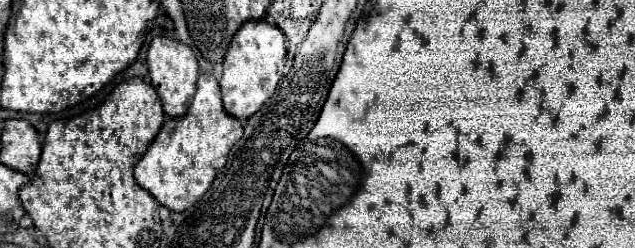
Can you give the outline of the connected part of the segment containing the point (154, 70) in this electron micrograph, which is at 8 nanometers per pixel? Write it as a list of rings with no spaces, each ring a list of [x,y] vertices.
[[[155,38],[147,52],[147,64],[149,64],[151,84],[161,98],[165,114],[169,118],[183,116],[187,108],[191,106],[191,98],[195,94],[195,86],[199,78],[199,66],[197,66],[197,58],[193,50],[187,44],[173,38]]]

